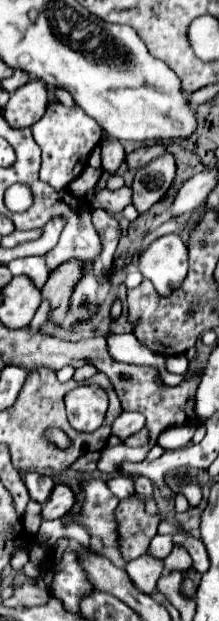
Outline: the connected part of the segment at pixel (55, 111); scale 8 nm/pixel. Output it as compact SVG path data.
M49 104L49 110L45 116L31 126L33 138L39 144L43 152L43 164L41 164L41 180L53 186L55 190L63 190L71 180L79 176L81 170L73 170L79 160L81 166L87 164L87 158L91 150L97 146L103 130L97 126L93 118L89 118L81 108L67 108L63 104Z

